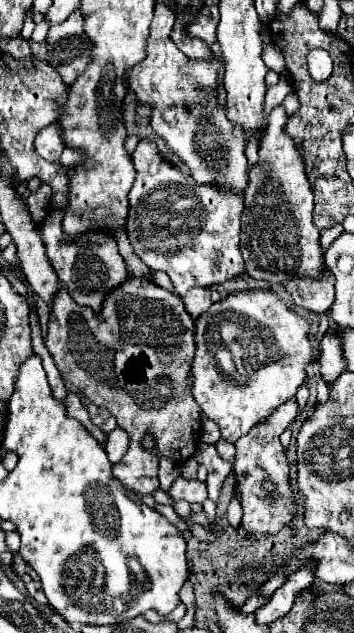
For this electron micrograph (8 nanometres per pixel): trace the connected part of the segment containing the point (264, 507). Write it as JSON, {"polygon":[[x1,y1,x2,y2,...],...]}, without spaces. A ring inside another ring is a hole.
{"polygon":[[294,398,280,404,270,418,256,424,248,434,236,442,236,482,242,494,242,526,248,534,276,534,296,516,296,496,288,486,288,460,280,444,280,434,292,424,298,414,298,404]]}

